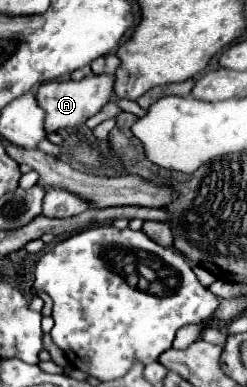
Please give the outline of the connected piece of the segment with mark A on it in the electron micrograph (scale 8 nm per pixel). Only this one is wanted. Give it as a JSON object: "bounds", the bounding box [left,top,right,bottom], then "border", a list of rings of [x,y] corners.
{"bounds":[37,74,115,132],"border":[[[99,74],[99,76],[85,76],[83,80],[53,80],[45,82],[37,90],[37,102],[45,110],[45,128],[47,132],[57,132],[63,128],[75,128],[83,124],[87,118],[95,116],[113,96],[115,90],[115,76]]]}

